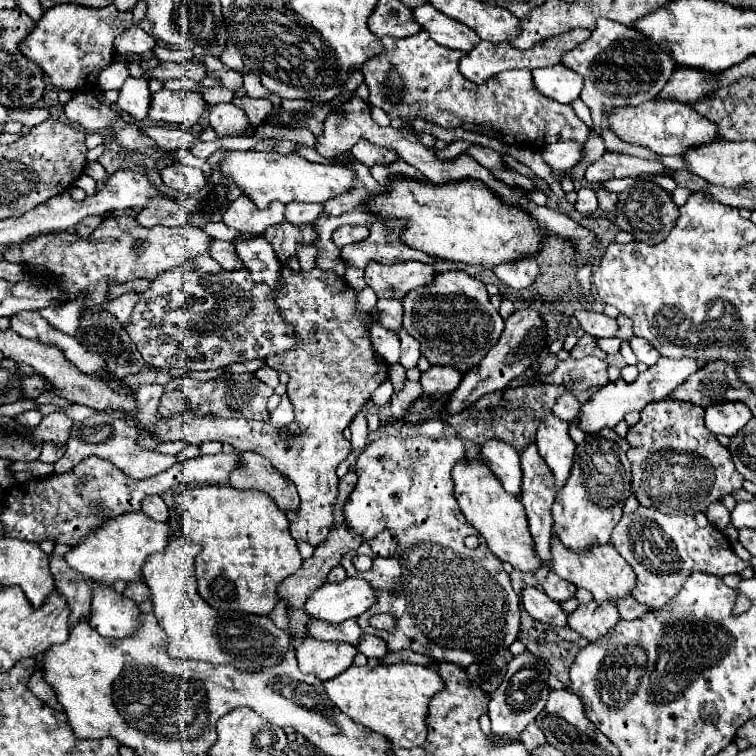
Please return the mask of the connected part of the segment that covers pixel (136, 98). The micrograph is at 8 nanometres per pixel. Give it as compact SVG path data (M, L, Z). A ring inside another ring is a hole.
M127 77L123 87L119 89L119 99L117 99L117 105L121 107L121 111L125 111L133 119L141 121L141 119L147 117L149 103L151 103L149 81L147 79Z

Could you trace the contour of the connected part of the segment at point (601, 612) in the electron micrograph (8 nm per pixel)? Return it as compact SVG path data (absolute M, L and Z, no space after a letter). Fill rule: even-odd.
M591 601L587 605L579 605L573 613L567 615L569 627L589 641L595 641L601 635L607 635L617 621L619 621L619 613L613 603Z

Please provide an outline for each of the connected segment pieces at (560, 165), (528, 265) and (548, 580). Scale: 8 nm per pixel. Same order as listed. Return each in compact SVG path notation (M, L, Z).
M559 141L547 149L541 149L541 155L555 171L569 171L583 161L585 145L575 141Z
M521 259L521 261L515 261L515 263L497 265L493 269L493 273L507 287L521 291L521 289L527 289L535 283L535 279L539 275L539 269L537 269L535 259Z
M549 571L549 575L545 577L545 583L543 583L543 591L553 599L553 601L565 601L565 599L571 599L577 591L577 587L573 583L567 583L565 579L559 579L553 571Z

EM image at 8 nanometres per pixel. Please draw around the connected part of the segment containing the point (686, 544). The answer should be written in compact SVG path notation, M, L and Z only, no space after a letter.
M639 505L633 513L621 517L613 529L611 543L637 575L637 585L631 593L633 599L651 609L667 605L693 571L723 577L729 573L741 573L749 565L731 549L727 537L709 525L703 513L675 517L663 515L655 507Z

